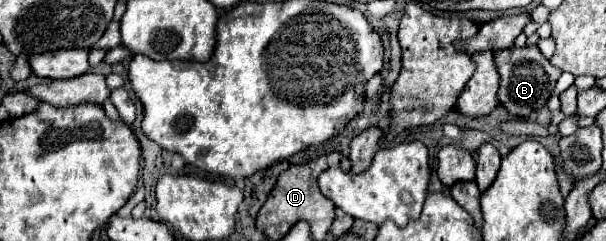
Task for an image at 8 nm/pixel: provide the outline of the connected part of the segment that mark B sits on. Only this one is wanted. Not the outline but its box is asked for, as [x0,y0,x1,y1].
[495,46,561,116]

